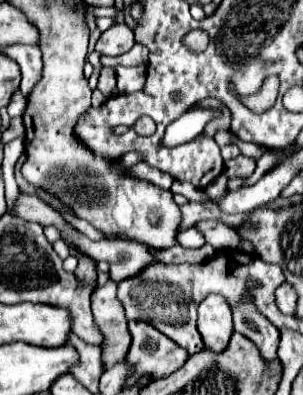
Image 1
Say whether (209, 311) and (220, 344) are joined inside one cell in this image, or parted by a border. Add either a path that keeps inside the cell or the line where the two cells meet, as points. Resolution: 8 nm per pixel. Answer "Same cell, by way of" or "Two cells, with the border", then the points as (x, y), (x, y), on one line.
Same cell, by way of (212, 329)

